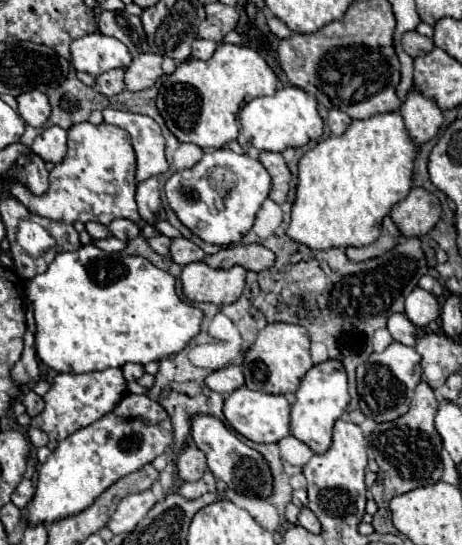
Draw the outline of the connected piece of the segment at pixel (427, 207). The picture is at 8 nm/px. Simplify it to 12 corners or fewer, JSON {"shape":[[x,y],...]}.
{"shape":[[422,187],[392,207],[404,237],[424,237],[440,201]]}

